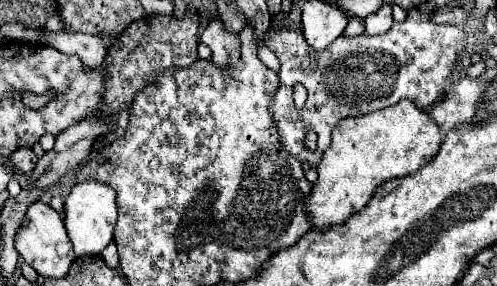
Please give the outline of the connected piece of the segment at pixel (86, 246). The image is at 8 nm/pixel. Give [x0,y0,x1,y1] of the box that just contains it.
[65,181,117,257]

